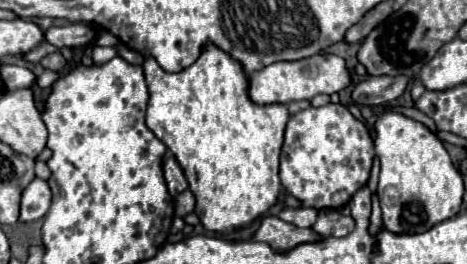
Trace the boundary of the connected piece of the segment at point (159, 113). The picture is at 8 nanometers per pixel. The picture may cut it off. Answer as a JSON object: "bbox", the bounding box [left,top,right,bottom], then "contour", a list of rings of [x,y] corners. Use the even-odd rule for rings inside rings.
{"bbox":[142,42,288,234],"contour":[[[206,42],[198,60],[182,72],[170,74],[162,70],[152,56],[144,60],[142,68],[150,92],[146,126],[168,146],[182,166],[190,190],[196,196],[196,214],[204,228],[226,234],[248,226],[254,218],[262,216],[272,204],[276,204],[280,194],[278,158],[288,122],[288,108],[284,104],[254,104],[248,96],[248,76],[242,64],[212,42]]]}

